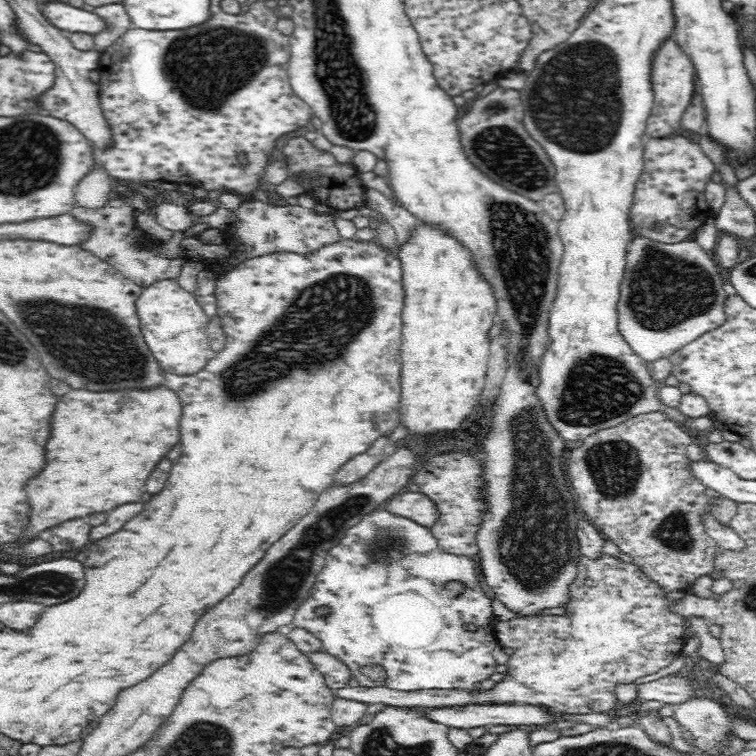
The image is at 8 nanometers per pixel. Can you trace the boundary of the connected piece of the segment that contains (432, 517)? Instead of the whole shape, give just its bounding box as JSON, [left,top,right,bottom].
[384,491,440,529]

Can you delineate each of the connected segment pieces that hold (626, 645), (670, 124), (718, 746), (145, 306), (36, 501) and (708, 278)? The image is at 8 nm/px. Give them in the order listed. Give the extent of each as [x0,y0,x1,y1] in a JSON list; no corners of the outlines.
[[334,553,688,714],[644,36,696,139],[672,698,732,755],[136,279,214,375],[20,388,180,542],[617,228,728,362]]

